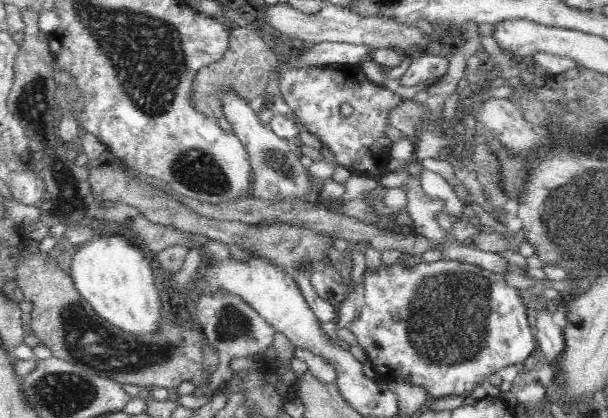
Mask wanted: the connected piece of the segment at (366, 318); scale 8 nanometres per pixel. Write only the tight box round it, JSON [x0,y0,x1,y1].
[349,260,536,397]

